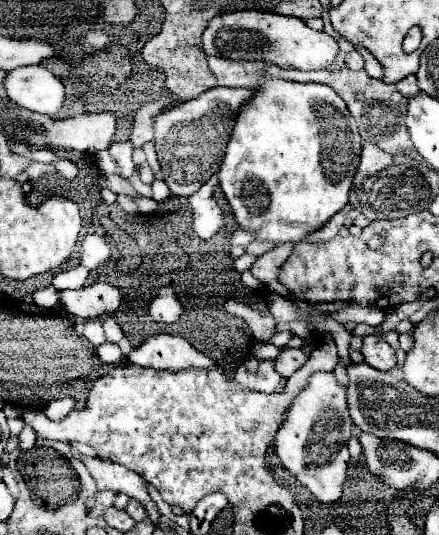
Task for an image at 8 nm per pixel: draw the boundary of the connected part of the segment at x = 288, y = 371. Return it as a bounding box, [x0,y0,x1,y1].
[273,349,307,379]

